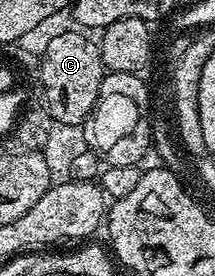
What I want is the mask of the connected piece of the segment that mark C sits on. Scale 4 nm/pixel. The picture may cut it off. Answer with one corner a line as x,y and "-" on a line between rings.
83,31
75,33
59,33
47,46
41,50
41,60
39,62
38,84
43,84
41,96
46,101
48,111
51,112
53,121
60,121
65,124
82,126
87,120
87,116
93,111
97,103
97,95
100,93
100,84
105,76
105,68
102,63
98,44
90,41
88,34

